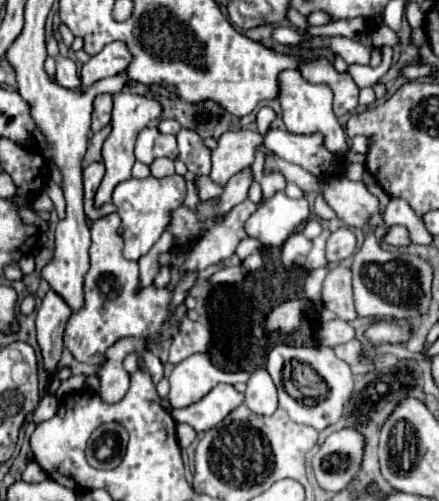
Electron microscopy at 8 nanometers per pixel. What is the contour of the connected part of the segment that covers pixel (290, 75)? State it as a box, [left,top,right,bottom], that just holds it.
[278,69,366,163]

